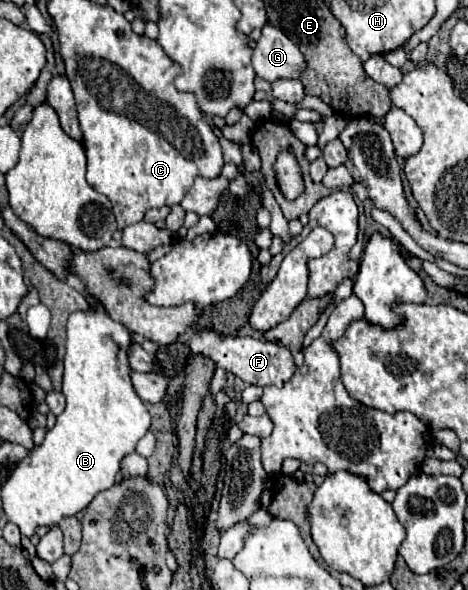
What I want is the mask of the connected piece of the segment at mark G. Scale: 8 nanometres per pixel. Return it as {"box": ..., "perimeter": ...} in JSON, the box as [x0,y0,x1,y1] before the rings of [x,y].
{"box":[252,24,306,84],"perimeter":[[[266,24],[260,40],[256,42],[252,66],[260,78],[272,84],[280,78],[298,80],[306,70],[306,58],[282,30]]]}

